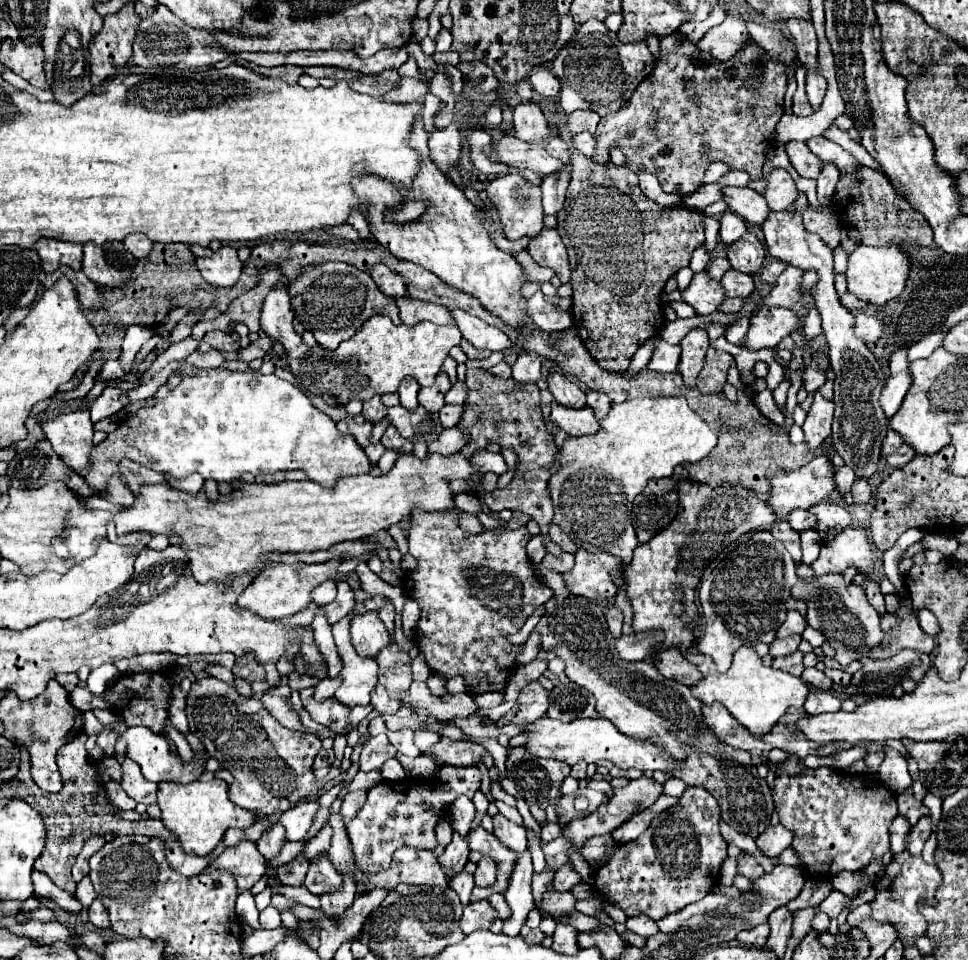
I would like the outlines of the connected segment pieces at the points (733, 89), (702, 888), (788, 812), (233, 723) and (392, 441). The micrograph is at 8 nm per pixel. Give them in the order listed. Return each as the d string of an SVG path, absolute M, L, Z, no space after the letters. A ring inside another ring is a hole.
M683 33L659 37L659 51L661 57L655 61L653 71L633 91L631 99L627 101L627 107L621 107L619 111L609 113L599 121L595 133L599 155L595 157L595 161L603 163L609 149L617 145L627 155L627 167L631 167L635 173L649 171L657 175L665 193L675 193L681 197L691 195L703 185L707 167L715 161L725 163L729 169L749 173L753 181L761 179L767 151L775 145L775 127L785 113L785 65L775 61L755 41L747 43L729 61L717 61L707 51L701 51L695 43L691 43ZM749 77L761 77L759 87L747 87Z
M687 787L679 803L661 815L635 839L617 845L615 853L595 871L595 893L625 911L627 917L647 915L659 921L689 903L703 899L719 881L727 843L719 833L719 805L703 787Z
M831 767L807 769L807 775L803 775L803 779L775 779L773 801L781 825L795 833L791 847L799 855L803 871L809 879L829 881L841 871L855 873L867 867L873 859L881 859L883 853L889 851L889 825L897 817L895 793L871 775L853 775Z
M207 677L193 683L187 695L187 719L191 733L205 745L209 757L215 757L223 769L231 771L233 783L229 785L229 797L233 805L255 811L255 815L269 815L277 811L283 813L287 809L293 809L303 797L315 791L309 789L313 787L313 781L303 781L303 777L313 771L313 759L321 749L319 737L279 725L277 719L273 719L273 715L263 707L261 701L253 697L243 697L237 693L235 687L215 677Z
M391 425L383 433L381 443L385 445L385 449L393 449L393 451L399 451L399 453L411 453L413 451L413 443L409 439L401 437L399 431L395 427L391 427Z

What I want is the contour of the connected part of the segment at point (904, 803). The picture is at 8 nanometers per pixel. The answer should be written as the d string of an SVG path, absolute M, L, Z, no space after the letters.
M907 789L901 795L897 795L897 803L899 803L899 815L903 815L911 825L915 825L923 815L929 813L929 809L915 799L913 789Z

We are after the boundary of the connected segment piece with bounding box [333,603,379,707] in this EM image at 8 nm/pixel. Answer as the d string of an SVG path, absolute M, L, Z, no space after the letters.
M357 603L353 613L333 625L334 642L343 663L339 673L341 685L335 691L335 699L345 707L369 705L369 695L375 691L379 675L377 661L359 656L351 643L349 621L357 611L361 611L361 605L363 603Z

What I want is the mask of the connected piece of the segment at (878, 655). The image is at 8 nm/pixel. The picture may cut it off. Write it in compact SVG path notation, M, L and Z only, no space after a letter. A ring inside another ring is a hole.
M899 605L895 615L885 613L881 617L881 625L885 631L885 639L881 647L871 649L869 653L871 659L887 659L901 649L915 649L915 651L931 655L935 649L935 639L921 631L915 613L909 607Z

